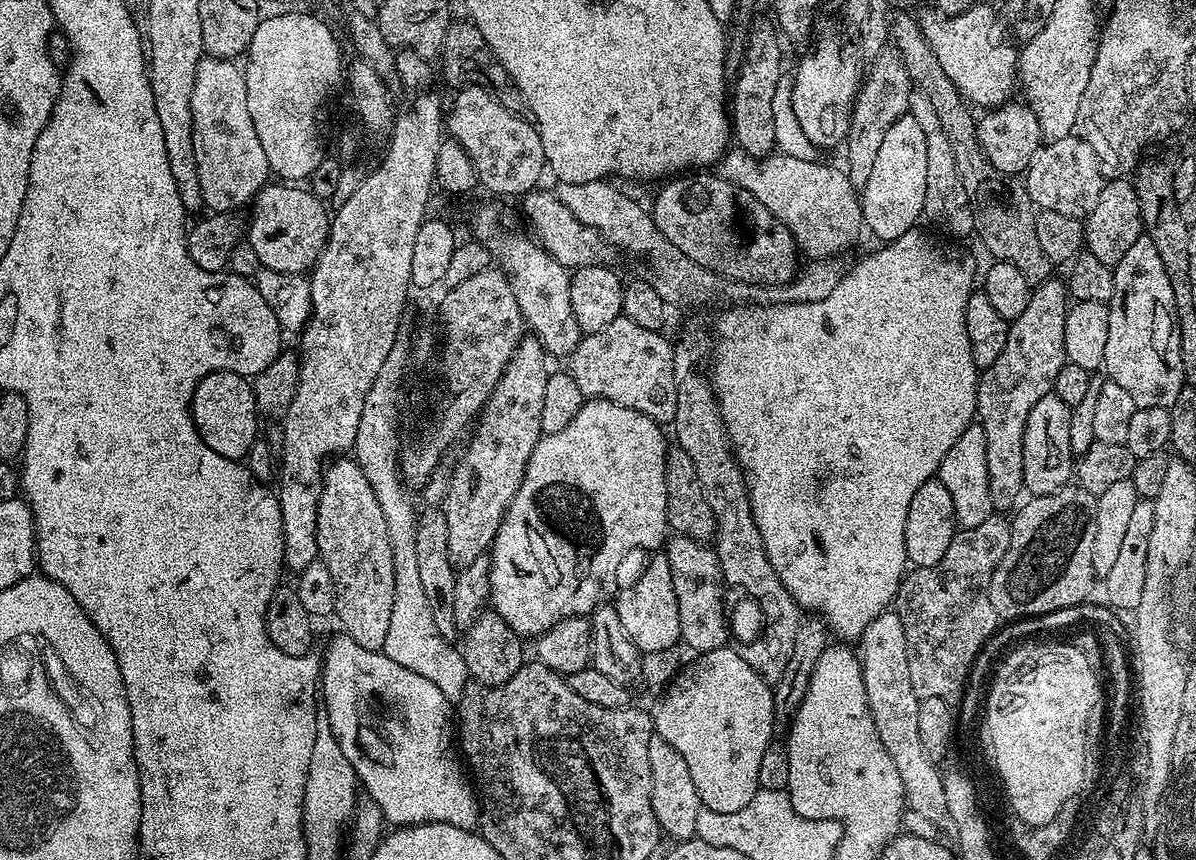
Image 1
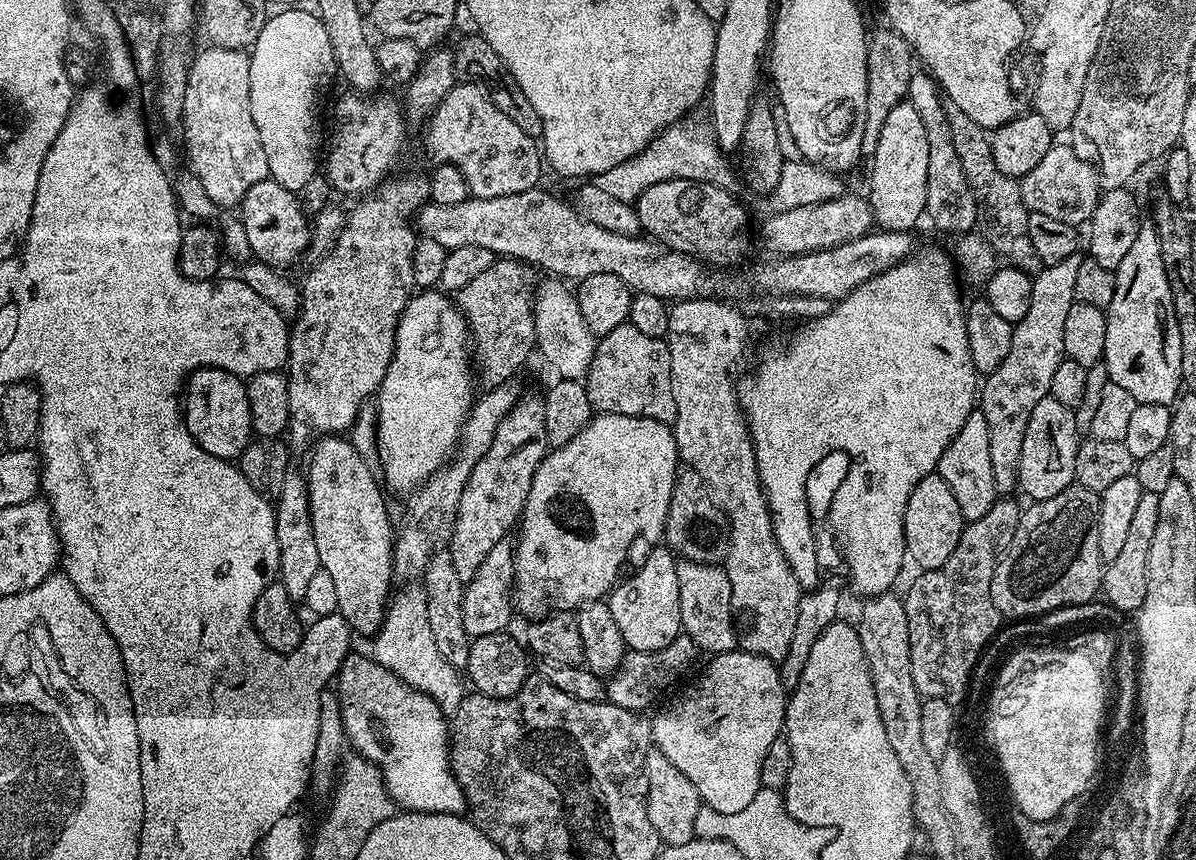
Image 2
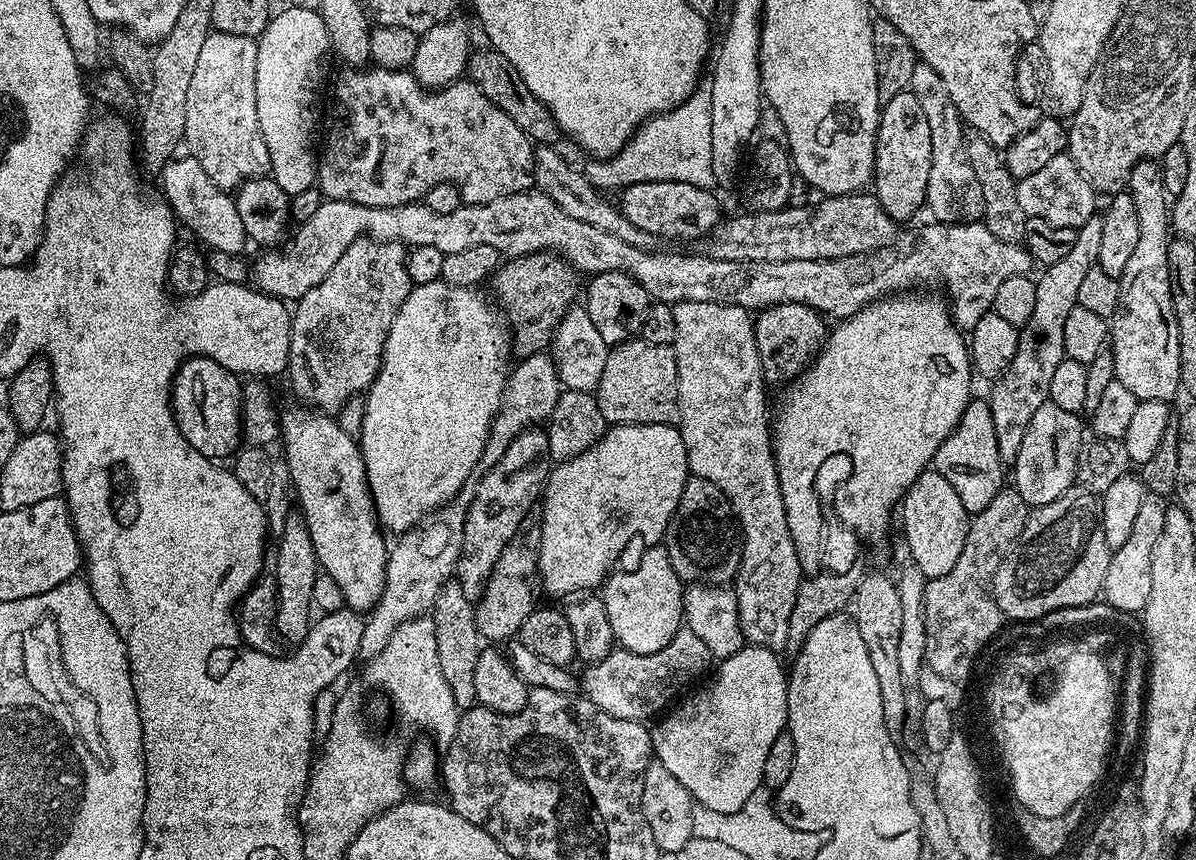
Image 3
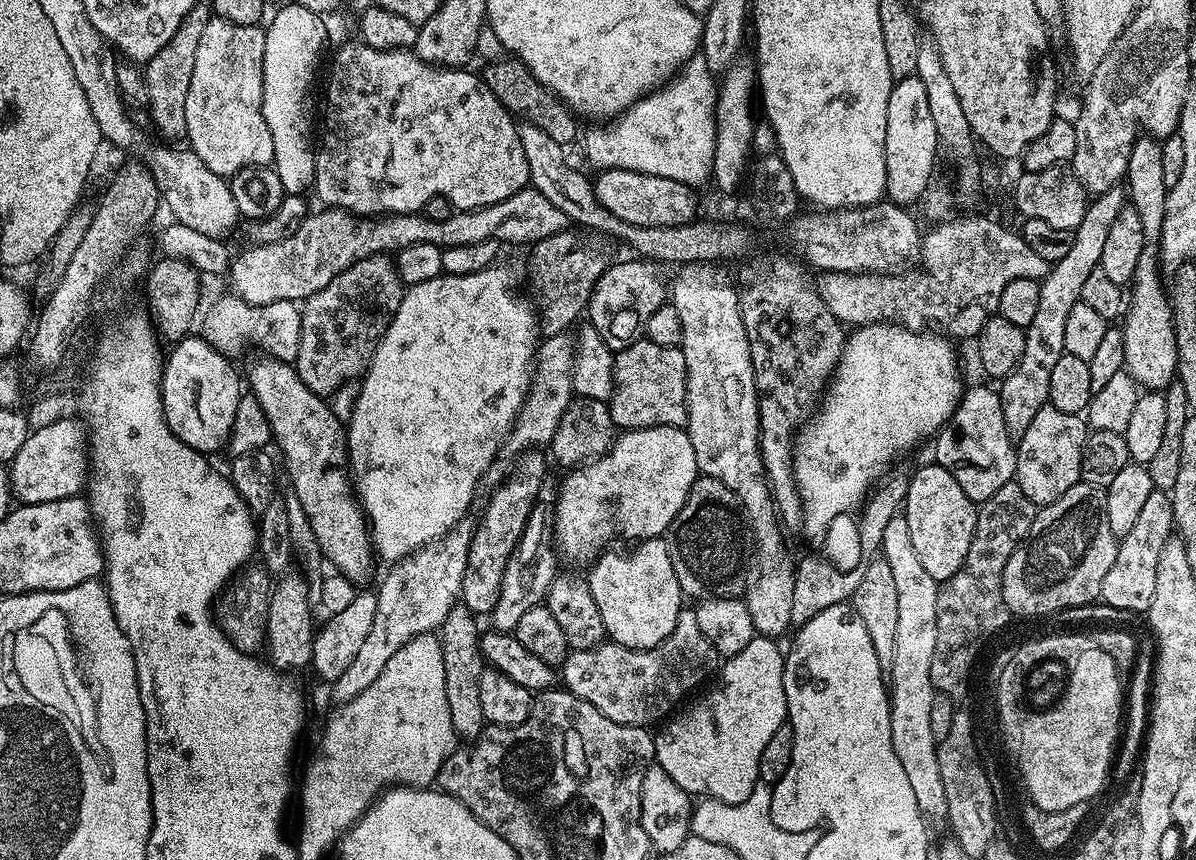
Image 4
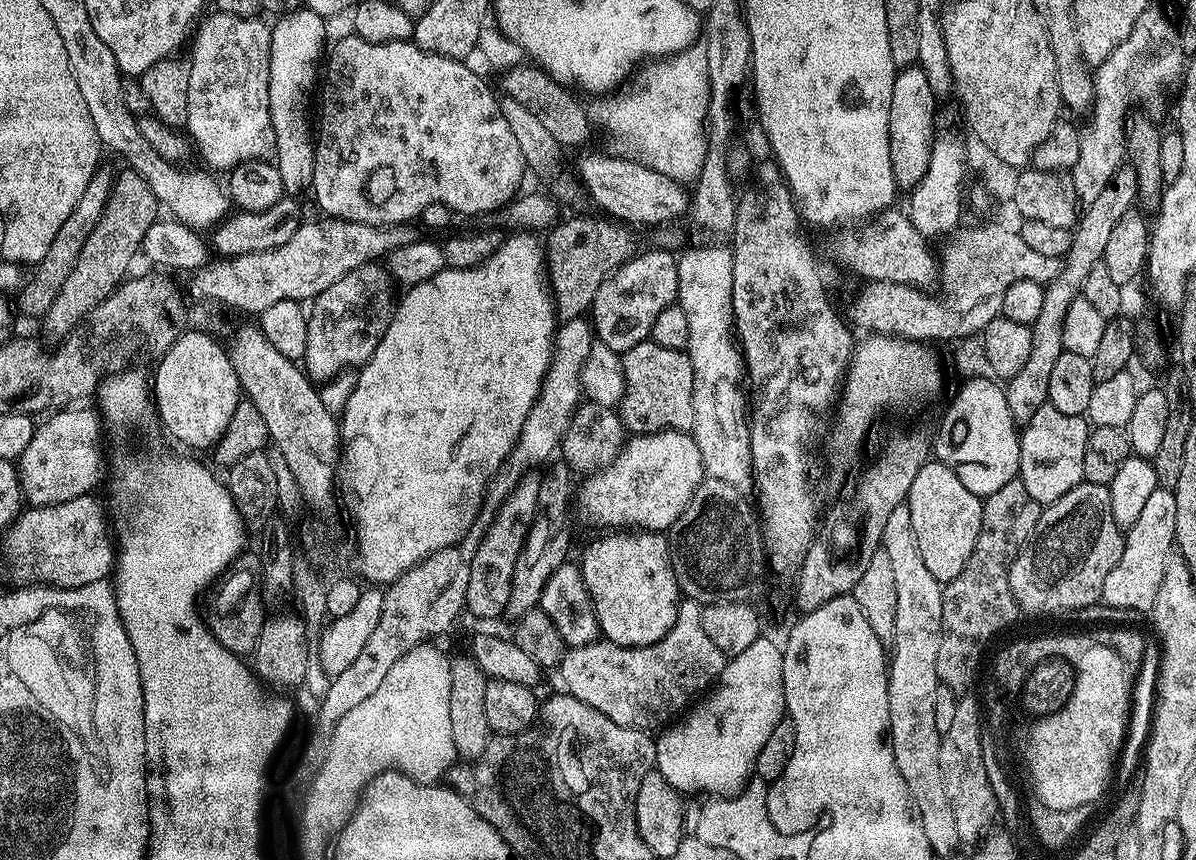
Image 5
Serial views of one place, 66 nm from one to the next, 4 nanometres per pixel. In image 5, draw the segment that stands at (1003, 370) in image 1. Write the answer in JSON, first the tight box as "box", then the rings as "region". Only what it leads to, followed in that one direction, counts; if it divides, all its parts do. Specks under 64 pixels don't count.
{"box":[1004,162,1138,425],"region":[[[1125,162],[1116,169],[1110,182],[1106,182],[1106,187],[1098,194],[1098,198],[1094,198],[1094,202],[1083,205],[1074,225],[1072,245],[1063,259],[1058,278],[1054,278],[1046,285],[1042,298],[1042,311],[1030,325],[1032,329],[1030,359],[1012,380],[1007,381],[1004,388],[1006,402],[1010,402],[1010,414],[1015,418],[1017,425],[1028,424],[1030,418],[1034,418],[1035,412],[1048,403],[1050,374],[1054,371],[1054,362],[1058,362],[1060,355],[1065,352],[1062,342],[1062,322],[1066,310],[1070,308],[1070,302],[1083,293],[1086,274],[1090,274],[1094,262],[1104,259],[1108,239],[1114,230],[1114,222],[1121,220],[1122,214],[1133,211],[1137,203],[1137,194],[1138,174],[1131,164]]]}

